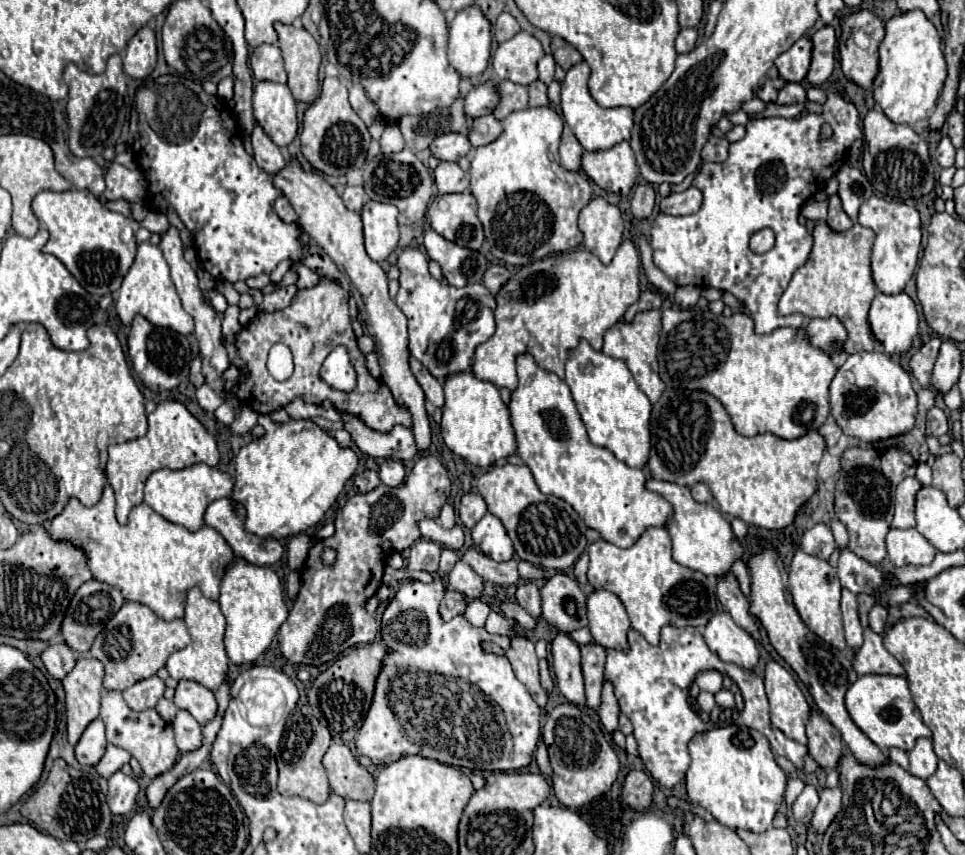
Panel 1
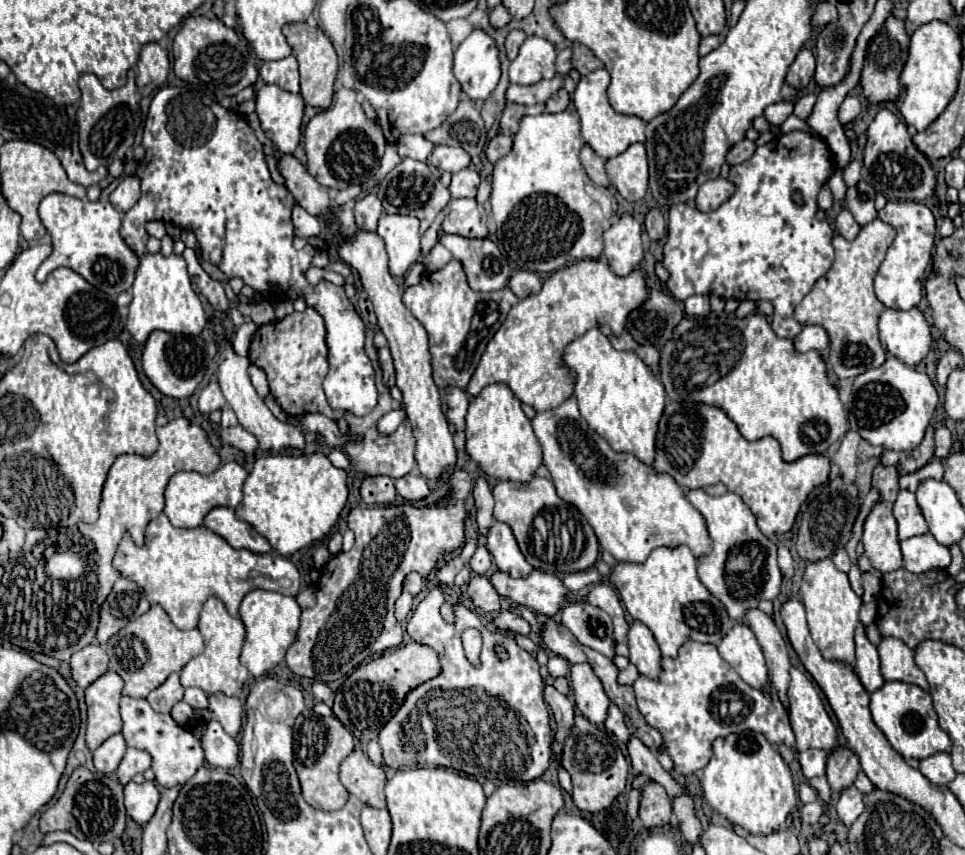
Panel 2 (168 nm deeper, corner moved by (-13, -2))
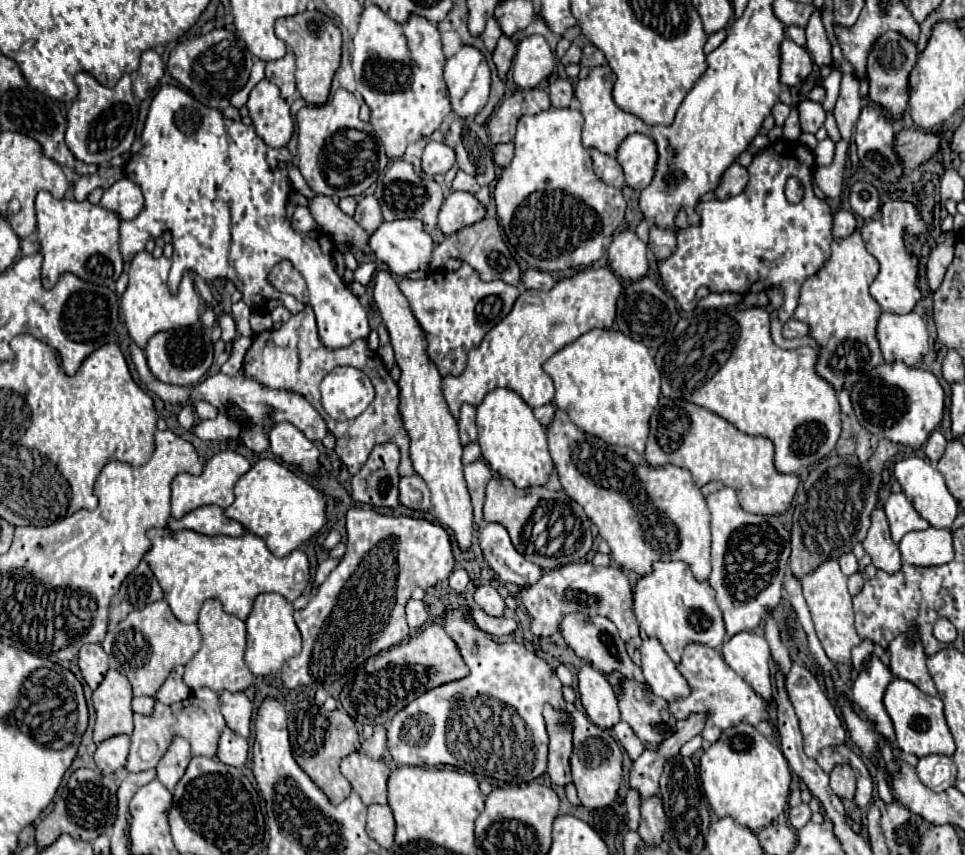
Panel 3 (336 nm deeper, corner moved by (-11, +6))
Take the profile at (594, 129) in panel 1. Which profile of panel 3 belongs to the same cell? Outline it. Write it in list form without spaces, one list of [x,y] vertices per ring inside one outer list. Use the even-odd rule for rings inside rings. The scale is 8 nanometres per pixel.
[[[607,65],[601,67],[593,67],[589,71],[589,75],[585,79],[581,79],[575,87],[575,97],[581,103],[581,113],[585,117],[585,125],[583,125],[583,147],[585,149],[599,149],[601,153],[607,153],[611,157],[617,155],[617,149],[621,145],[621,141],[631,135],[631,133],[647,133],[647,125],[631,115],[625,113],[623,109],[619,109],[613,101],[613,83],[615,83],[615,75]]]

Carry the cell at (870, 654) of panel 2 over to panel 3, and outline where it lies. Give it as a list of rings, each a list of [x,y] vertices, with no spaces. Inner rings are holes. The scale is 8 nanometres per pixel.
[[[869,657],[863,663],[865,667],[857,675],[851,691],[851,701],[863,715],[867,715],[867,719],[873,723],[873,729],[881,733],[893,749],[897,749],[891,717],[887,717],[887,711],[883,709],[883,693],[893,675],[877,657]]]

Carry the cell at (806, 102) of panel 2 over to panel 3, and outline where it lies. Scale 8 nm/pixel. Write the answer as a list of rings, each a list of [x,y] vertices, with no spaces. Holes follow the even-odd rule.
[[[803,99],[799,103],[799,119],[801,119],[803,133],[817,133],[825,123],[825,111],[823,111],[821,103],[813,103],[809,99]]]

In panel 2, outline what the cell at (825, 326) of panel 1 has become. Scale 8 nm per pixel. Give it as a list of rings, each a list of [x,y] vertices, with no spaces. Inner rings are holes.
[[[805,325],[803,331],[793,339],[793,343],[799,353],[811,351],[811,349],[823,351],[823,349],[829,349],[829,335],[819,325]]]

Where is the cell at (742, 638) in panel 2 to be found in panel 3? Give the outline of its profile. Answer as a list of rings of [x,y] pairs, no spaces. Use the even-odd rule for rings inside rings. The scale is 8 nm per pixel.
[[[737,633],[723,645],[723,659],[765,701],[773,699],[769,669],[771,653],[765,637],[755,633]]]

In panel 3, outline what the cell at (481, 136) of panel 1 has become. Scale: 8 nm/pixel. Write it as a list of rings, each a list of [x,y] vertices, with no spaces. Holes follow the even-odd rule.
[[[501,143],[493,147],[493,159],[501,169],[509,165],[511,157],[513,157],[513,143]]]

